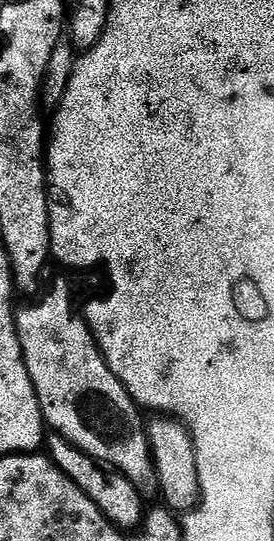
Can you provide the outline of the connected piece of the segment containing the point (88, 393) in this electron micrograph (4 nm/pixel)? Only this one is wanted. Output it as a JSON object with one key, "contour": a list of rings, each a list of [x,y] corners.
{"contour":[[[57,279],[46,286],[25,308],[16,312],[17,336],[21,346],[21,356],[27,365],[27,373],[31,377],[31,385],[35,385],[35,393],[39,397],[41,412],[46,424],[56,434],[62,435],[71,445],[75,445],[83,453],[95,457],[106,467],[113,467],[123,473],[141,491],[142,495],[152,497],[158,494],[157,466],[153,463],[153,447],[149,444],[149,428],[142,408],[127,393],[127,389],[111,373],[107,361],[97,344],[93,330],[84,318],[73,308],[73,295],[69,292],[69,283],[65,279]]]}

